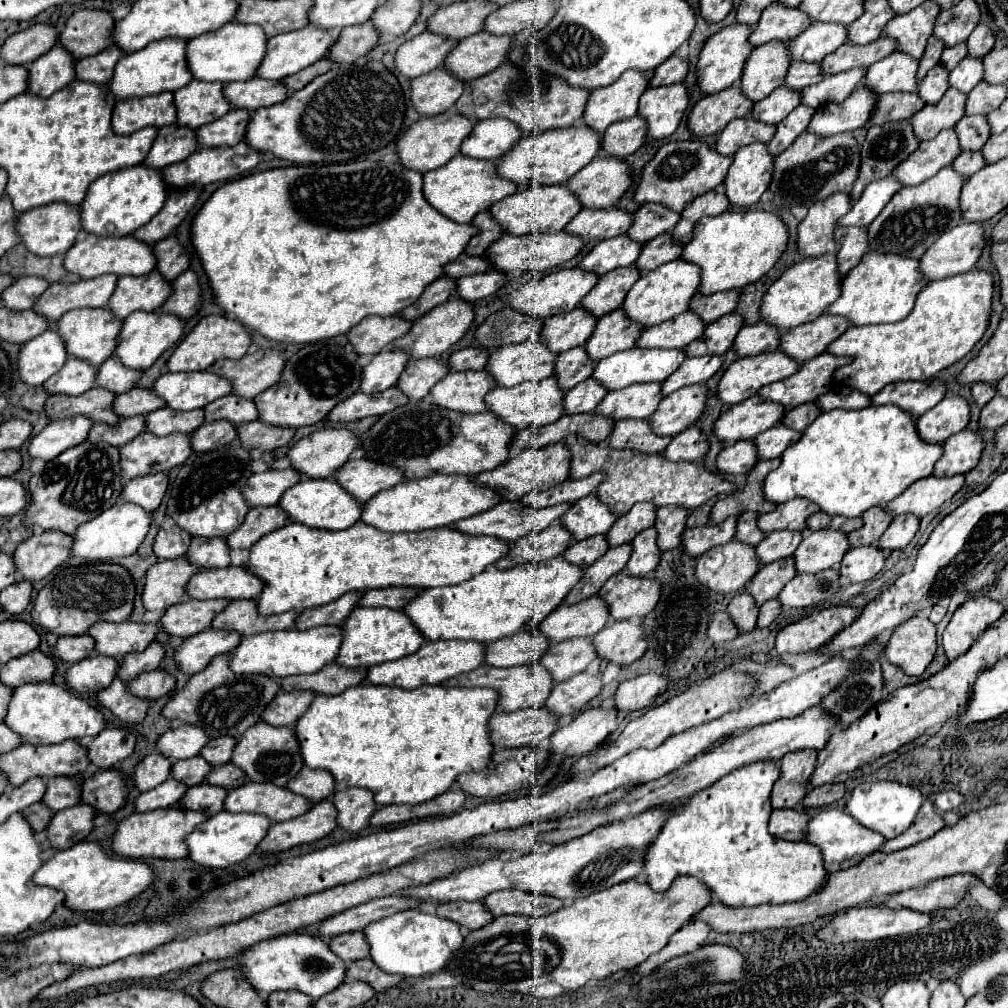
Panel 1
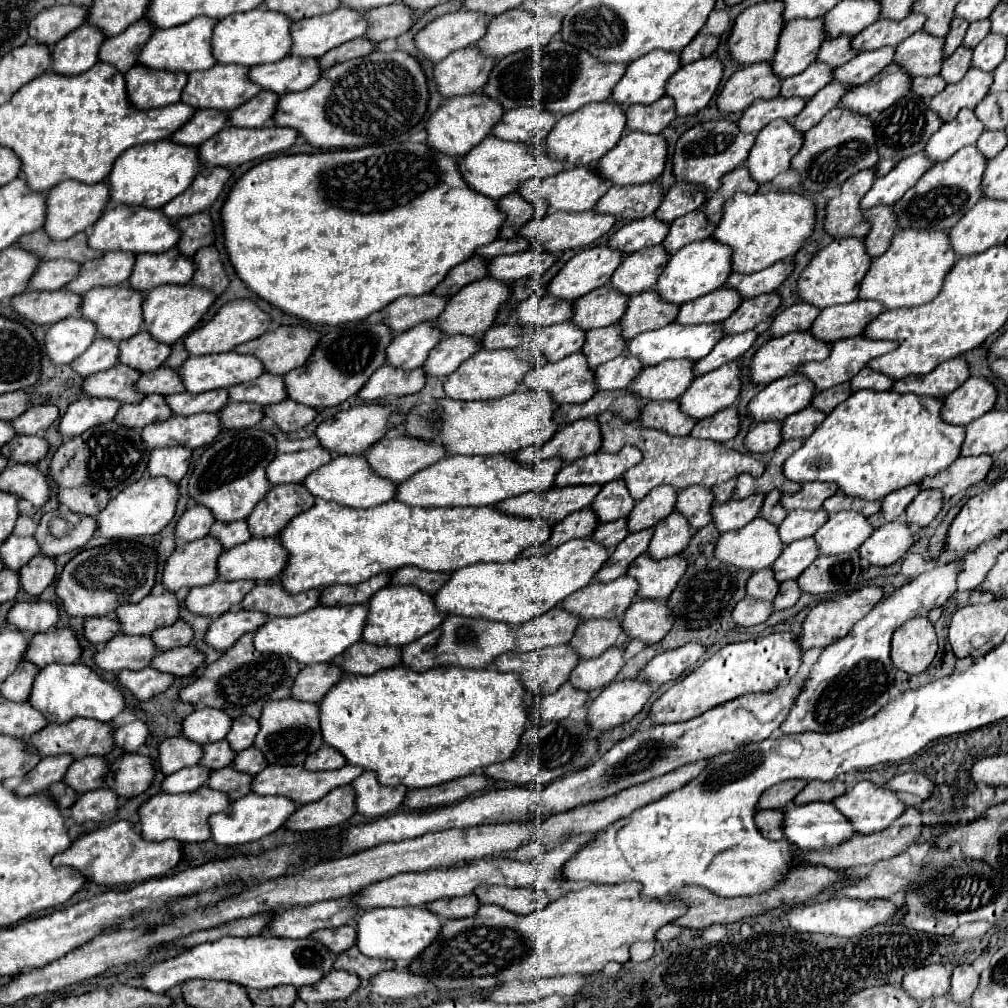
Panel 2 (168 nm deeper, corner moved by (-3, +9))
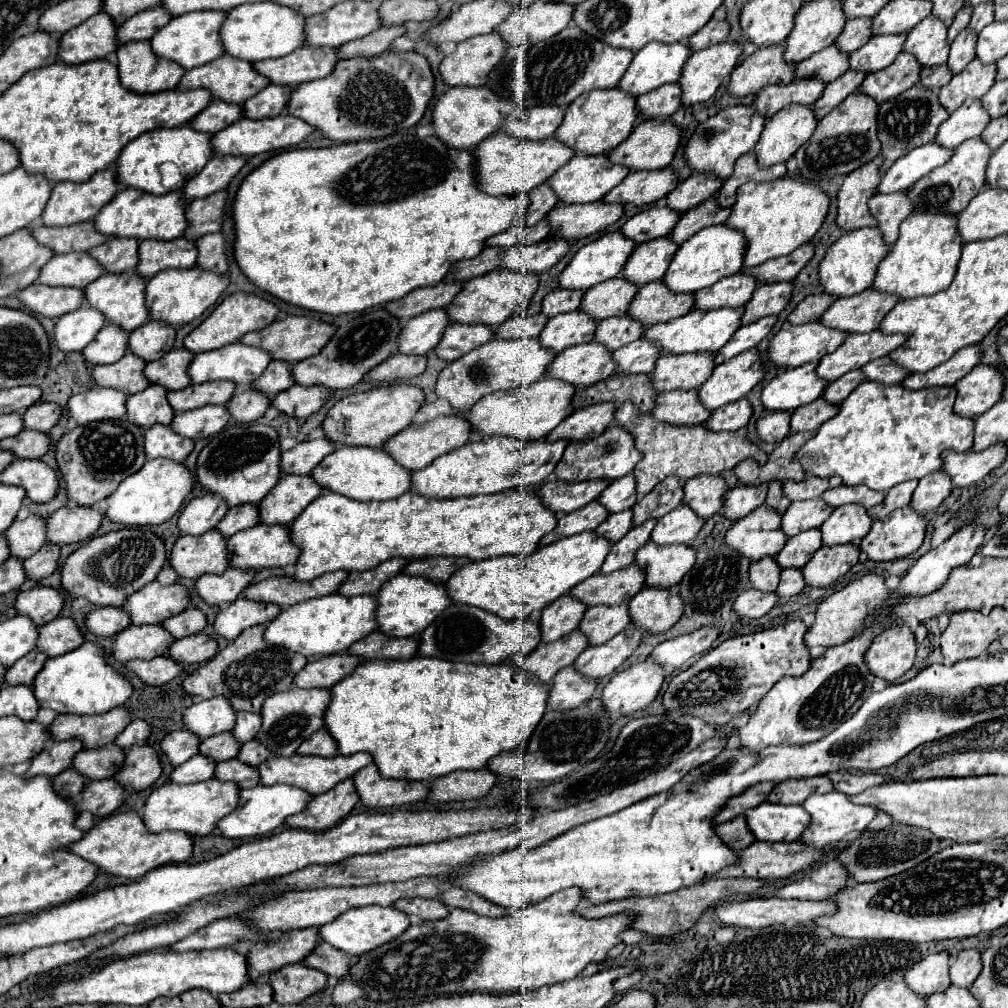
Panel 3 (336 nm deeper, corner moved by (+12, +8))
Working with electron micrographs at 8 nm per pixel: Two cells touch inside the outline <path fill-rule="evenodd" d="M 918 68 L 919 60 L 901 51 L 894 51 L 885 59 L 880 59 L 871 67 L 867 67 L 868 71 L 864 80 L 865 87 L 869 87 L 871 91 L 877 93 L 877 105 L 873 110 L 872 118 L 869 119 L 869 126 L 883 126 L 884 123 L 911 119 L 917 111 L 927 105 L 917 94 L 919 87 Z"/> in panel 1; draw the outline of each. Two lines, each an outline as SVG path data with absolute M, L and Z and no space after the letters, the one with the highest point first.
M894 51L885 59L867 67L864 84L877 93L877 96L893 92L918 92L918 68L919 60L912 55Z
M917 92L883 93L877 96L877 105L868 125L883 126L884 123L911 119L926 105Z

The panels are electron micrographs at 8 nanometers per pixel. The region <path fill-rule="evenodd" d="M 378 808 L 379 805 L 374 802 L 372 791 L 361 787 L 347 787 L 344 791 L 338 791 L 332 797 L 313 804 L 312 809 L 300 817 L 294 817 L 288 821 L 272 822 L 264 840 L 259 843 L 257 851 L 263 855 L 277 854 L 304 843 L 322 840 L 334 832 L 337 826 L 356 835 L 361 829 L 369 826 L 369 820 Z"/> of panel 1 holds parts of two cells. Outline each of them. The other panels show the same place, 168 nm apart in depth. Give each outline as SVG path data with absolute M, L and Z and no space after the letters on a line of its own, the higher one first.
M361 787L338 791L333 794L332 800L338 811L337 826L355 835L369 826L373 812L379 808L372 791Z
M332 797L313 804L307 813L288 821L272 822L257 851L263 855L322 840L337 828L338 811Z

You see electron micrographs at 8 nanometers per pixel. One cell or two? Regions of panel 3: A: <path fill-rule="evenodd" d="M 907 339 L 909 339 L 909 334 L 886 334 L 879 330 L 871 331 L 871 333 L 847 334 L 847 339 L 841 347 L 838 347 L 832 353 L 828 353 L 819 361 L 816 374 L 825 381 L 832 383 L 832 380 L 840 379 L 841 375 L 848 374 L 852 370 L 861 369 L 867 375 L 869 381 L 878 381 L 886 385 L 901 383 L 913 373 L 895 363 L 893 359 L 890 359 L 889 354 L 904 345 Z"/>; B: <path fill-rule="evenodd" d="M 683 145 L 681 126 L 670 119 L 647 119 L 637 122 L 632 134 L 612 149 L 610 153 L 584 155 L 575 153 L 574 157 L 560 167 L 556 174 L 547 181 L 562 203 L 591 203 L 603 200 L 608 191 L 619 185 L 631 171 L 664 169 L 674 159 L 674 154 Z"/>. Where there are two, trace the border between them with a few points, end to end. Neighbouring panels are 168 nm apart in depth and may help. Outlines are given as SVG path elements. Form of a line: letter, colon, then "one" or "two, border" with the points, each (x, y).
A: two, border (888, 356), (879, 356), (860, 368)
B: two, border (607, 153), (607, 156), (613, 162), (623, 164), (630, 171)

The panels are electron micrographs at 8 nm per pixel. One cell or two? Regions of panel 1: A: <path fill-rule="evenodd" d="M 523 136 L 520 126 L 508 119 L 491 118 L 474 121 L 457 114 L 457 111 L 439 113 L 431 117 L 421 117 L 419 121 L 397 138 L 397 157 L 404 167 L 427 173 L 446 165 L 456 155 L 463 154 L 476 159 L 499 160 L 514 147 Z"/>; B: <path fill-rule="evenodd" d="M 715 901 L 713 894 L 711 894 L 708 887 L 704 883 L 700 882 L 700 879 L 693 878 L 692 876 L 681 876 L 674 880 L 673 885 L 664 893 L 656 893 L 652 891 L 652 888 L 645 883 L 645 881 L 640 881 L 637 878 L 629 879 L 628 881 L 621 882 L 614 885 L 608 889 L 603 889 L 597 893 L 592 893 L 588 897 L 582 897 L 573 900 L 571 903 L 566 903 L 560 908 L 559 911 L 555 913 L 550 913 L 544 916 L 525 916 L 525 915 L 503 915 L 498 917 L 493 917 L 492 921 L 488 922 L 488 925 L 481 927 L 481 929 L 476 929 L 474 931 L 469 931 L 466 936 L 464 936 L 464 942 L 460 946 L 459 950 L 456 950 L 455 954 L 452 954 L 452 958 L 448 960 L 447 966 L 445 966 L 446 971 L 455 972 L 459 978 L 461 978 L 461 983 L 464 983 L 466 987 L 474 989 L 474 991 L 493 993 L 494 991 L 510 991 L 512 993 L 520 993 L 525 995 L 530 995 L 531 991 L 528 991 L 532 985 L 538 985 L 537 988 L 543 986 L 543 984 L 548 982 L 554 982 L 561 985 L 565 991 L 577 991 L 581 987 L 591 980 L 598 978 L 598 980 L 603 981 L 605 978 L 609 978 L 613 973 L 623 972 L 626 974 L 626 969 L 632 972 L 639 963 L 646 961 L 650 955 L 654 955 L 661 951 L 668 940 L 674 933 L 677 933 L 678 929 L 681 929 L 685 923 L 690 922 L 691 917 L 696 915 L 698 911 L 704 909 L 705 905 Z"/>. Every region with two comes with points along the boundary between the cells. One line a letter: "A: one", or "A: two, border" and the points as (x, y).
A: two, border (476, 121), (467, 137), (461, 143), (461, 153)
B: one

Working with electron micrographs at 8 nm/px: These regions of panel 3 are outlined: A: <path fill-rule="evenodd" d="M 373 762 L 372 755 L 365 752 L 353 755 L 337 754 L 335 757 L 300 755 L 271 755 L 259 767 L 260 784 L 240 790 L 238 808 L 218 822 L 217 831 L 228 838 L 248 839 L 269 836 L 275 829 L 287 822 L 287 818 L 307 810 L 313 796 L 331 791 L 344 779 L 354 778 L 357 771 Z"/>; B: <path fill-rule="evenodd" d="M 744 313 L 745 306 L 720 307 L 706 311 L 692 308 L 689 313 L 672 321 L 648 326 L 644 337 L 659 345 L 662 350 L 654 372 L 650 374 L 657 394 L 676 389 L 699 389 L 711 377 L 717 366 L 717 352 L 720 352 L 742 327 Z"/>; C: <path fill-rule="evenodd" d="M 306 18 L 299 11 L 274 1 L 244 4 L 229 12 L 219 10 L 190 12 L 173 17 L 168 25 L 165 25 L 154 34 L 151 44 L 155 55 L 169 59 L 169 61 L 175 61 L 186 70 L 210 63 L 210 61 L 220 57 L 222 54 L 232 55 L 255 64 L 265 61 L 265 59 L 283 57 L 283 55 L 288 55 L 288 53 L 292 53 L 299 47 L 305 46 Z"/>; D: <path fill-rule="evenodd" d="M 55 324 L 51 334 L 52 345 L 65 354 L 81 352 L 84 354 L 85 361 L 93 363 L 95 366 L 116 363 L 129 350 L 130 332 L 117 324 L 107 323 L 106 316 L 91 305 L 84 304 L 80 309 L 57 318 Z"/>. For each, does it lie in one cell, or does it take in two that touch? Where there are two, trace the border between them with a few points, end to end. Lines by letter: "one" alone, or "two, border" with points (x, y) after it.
A: two, border (260, 783), (273, 784), (275, 782), (283, 782), (285, 784), (293, 784), (313, 795)
B: two, border (662, 351), (679, 353), (694, 352), (696, 350), (714, 350), (716, 352)
C: two, border (227, 12), (219, 28), (219, 36), (225, 53)
D: two, border (107, 324), (93, 338), (81, 352)

